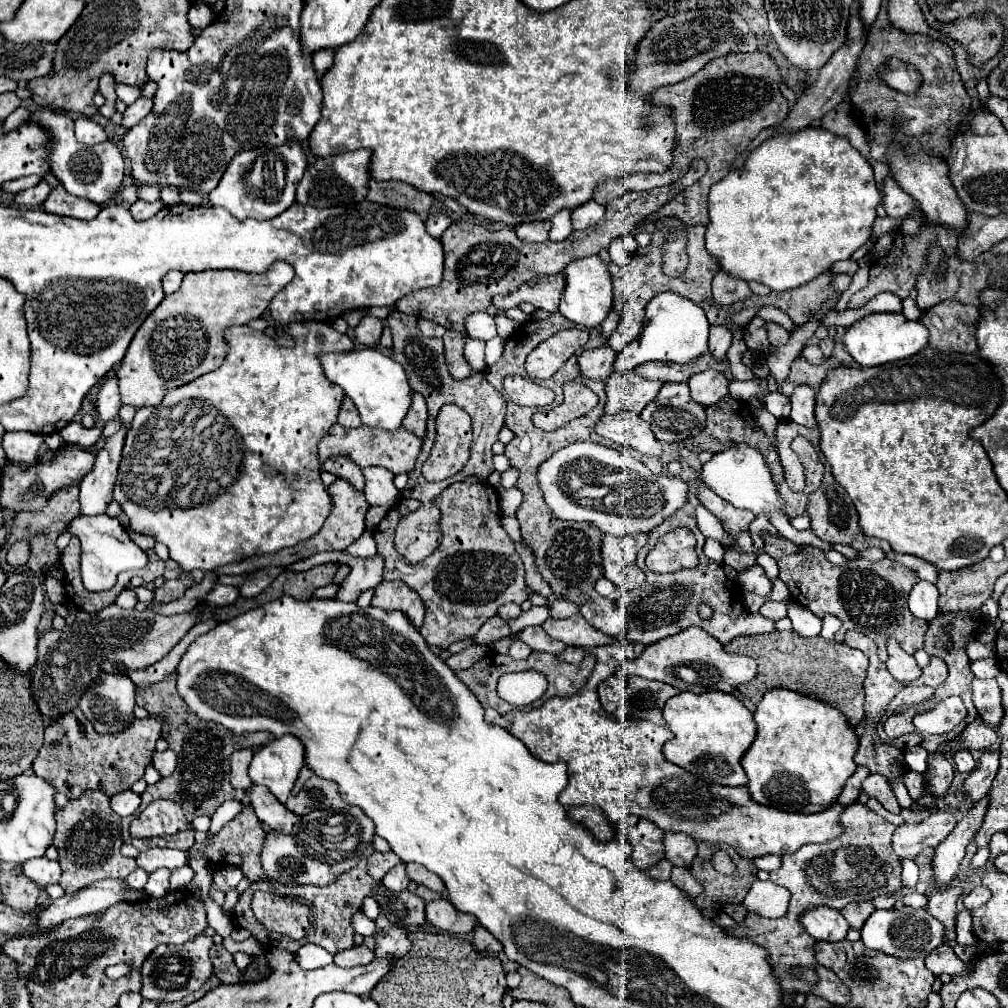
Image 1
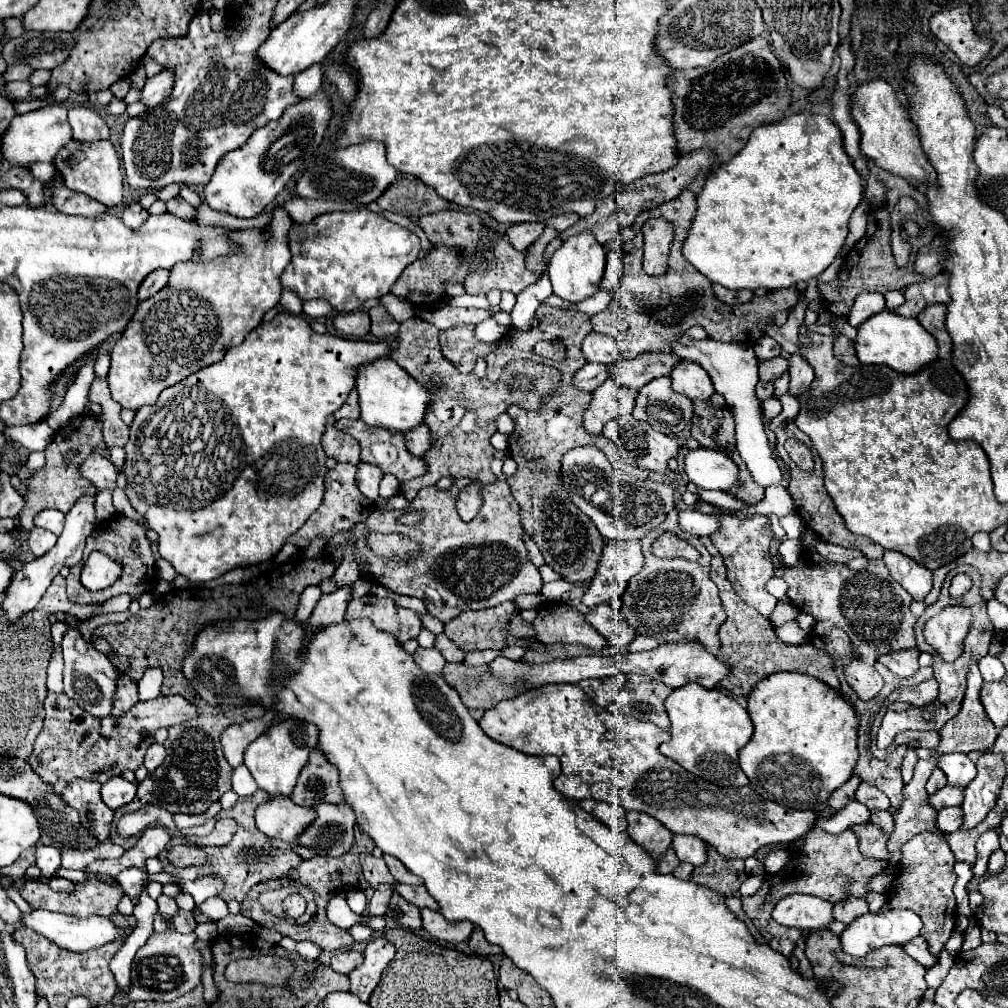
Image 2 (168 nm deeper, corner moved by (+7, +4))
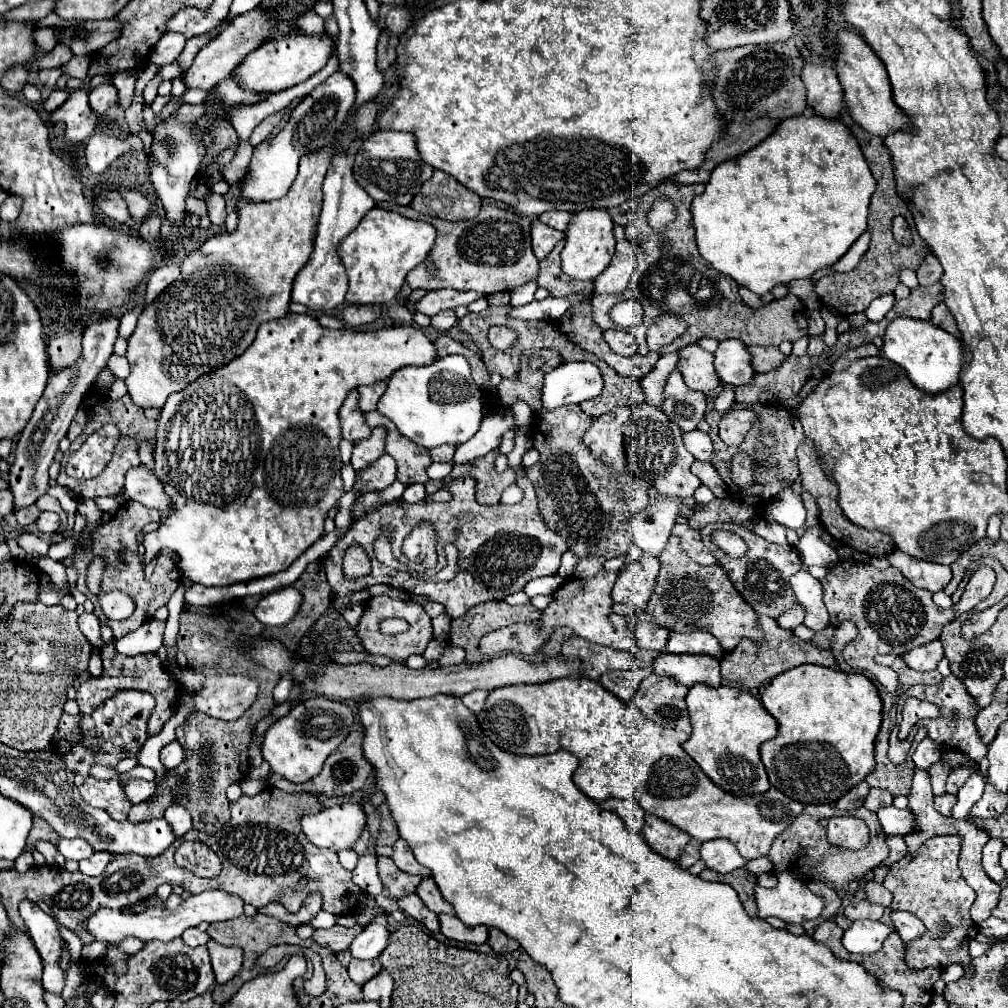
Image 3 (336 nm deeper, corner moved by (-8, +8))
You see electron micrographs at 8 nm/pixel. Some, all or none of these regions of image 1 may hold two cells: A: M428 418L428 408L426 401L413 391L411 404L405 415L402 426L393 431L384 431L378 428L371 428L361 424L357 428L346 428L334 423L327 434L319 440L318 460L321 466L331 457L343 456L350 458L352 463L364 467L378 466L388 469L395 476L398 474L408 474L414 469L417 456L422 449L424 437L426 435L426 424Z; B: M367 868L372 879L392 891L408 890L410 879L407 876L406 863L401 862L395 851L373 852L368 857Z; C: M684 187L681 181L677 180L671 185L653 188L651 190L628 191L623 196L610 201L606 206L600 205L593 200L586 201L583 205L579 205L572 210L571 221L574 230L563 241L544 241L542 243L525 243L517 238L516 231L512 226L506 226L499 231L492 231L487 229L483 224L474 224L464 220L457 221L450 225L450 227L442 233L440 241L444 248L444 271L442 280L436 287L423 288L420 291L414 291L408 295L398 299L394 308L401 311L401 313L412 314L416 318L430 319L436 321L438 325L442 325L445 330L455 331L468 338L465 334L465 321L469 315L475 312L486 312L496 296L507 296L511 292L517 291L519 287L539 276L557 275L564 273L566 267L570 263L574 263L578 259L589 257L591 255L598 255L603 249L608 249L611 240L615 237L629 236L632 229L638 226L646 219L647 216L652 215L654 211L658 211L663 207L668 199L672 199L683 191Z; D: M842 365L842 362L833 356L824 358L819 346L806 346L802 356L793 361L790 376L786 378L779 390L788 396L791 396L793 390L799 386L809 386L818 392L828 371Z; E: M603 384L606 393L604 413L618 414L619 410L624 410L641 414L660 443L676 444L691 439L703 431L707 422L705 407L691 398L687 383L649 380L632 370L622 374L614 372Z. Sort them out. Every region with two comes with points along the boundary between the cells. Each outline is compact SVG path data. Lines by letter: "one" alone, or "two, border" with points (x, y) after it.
A: two, border (401, 426), (412, 432), (423, 438)
B: two, border (400, 862), (396, 863), (382, 877), (381, 882)
C: two, border (605, 206), (600, 220), (585, 228), (574, 230)
D: two, border (801, 356), (814, 364), (824, 358)
E: two, border (664, 382), (652, 398), (640, 413)

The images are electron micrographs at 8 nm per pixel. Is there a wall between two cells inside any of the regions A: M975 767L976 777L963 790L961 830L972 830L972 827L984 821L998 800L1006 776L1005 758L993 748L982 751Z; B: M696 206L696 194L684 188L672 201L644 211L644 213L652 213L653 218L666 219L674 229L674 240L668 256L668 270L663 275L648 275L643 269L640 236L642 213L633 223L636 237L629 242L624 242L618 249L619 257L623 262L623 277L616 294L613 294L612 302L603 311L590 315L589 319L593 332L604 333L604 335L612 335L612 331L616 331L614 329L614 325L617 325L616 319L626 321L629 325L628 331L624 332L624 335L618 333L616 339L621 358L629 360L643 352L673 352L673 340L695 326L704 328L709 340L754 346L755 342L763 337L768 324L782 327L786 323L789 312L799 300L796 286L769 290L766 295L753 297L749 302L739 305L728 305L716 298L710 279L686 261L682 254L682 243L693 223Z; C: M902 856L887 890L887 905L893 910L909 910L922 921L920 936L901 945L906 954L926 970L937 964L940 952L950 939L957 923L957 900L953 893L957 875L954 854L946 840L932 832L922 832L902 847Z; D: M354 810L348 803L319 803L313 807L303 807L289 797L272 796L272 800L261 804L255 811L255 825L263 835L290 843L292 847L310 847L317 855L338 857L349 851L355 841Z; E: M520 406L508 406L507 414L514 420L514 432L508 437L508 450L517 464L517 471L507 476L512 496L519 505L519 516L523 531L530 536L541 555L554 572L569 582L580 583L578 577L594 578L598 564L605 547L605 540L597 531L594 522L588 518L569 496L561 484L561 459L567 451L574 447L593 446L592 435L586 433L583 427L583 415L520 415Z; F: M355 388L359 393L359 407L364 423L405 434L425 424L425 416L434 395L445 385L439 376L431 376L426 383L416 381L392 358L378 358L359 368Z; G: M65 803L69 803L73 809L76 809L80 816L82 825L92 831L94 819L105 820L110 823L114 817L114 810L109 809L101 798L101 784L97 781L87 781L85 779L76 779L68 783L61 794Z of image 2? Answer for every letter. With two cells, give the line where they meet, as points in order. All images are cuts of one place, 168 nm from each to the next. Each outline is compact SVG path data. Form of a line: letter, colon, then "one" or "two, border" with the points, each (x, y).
A: one
B: one
C: two, border (920, 936), (927, 943), (930, 952), (937, 958)
D: two, border (313, 808), (317, 814), (313, 821), (298, 836), (299, 844)
E: one
F: one
G: one

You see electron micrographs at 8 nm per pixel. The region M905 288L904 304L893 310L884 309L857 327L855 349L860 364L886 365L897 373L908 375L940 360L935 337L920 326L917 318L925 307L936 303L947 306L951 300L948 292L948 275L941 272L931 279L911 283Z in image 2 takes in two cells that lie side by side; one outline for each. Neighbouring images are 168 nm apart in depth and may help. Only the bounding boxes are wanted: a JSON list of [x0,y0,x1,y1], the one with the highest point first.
[[893,272,951,318],[855,309,940,375]]

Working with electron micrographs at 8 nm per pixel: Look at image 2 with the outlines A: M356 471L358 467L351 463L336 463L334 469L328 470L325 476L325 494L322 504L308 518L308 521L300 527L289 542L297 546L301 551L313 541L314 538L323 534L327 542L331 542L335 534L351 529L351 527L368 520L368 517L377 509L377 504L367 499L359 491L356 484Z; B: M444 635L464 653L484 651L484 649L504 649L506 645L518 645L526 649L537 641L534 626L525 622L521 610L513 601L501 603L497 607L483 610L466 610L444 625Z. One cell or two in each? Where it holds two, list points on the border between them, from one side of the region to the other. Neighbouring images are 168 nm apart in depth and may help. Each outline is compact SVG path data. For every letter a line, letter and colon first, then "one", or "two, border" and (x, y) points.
A: one
B: one

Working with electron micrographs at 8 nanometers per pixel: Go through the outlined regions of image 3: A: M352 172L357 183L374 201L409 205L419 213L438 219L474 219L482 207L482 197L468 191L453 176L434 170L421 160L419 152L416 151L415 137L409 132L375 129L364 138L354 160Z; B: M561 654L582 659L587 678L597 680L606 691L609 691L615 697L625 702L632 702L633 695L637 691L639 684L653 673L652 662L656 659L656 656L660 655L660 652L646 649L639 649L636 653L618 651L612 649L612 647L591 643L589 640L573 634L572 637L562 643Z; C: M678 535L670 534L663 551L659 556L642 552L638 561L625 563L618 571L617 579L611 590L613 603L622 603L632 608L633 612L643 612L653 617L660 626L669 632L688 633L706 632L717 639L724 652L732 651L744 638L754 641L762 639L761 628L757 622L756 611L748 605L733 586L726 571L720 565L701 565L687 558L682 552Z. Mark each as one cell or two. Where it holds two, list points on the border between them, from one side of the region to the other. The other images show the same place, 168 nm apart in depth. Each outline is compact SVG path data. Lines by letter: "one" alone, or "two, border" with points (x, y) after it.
A: two, border (434, 170), (420, 187), (408, 204)
B: two, border (651, 666), (607, 670), (595, 679)
C: two, border (658, 556), (659, 570), (654, 579), (653, 588), (644, 610)

